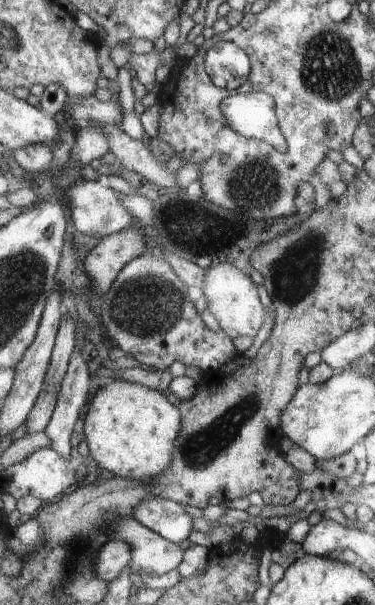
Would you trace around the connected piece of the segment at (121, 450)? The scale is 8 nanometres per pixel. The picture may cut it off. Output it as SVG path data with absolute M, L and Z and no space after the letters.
M114 380L90 398L84 433L91 456L116 477L145 481L173 465L184 419L166 393L142 384Z

